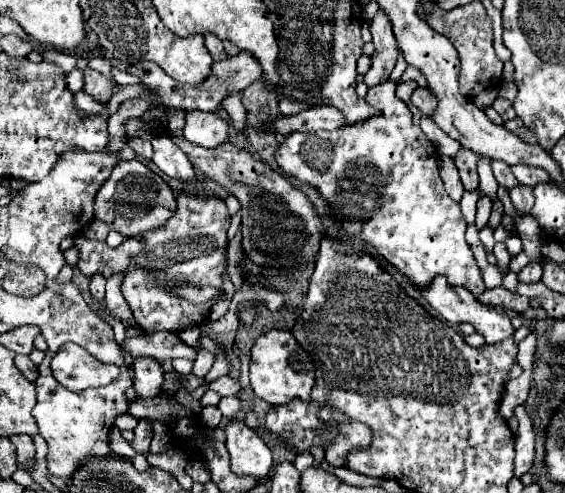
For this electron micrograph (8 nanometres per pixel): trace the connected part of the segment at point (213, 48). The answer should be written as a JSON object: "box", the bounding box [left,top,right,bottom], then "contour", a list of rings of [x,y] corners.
{"box":[205,37,229,61],"contour":[[[205,37],[205,45],[207,45],[213,61],[223,61],[223,59],[229,57],[227,51],[225,51],[225,47],[223,47],[223,43],[215,41],[215,37]]]}

